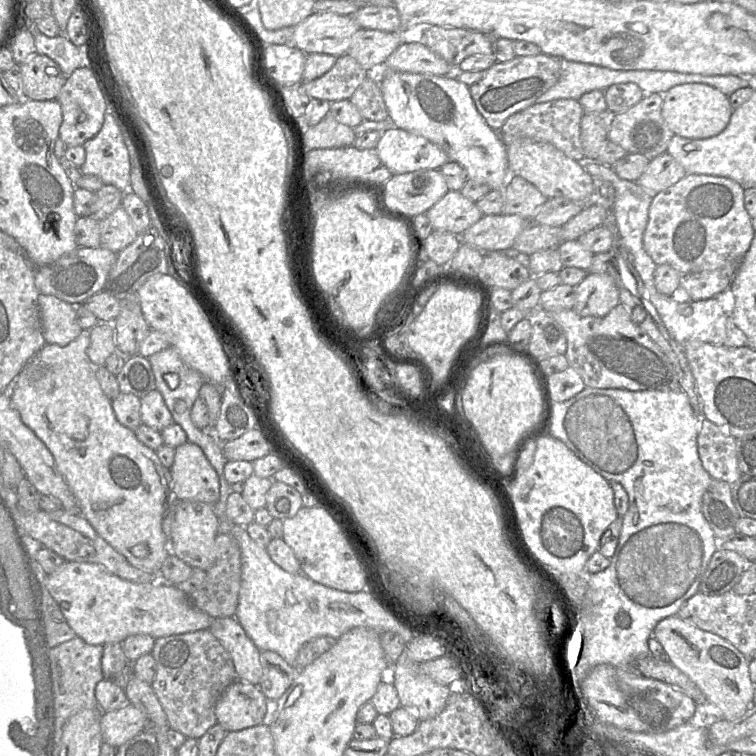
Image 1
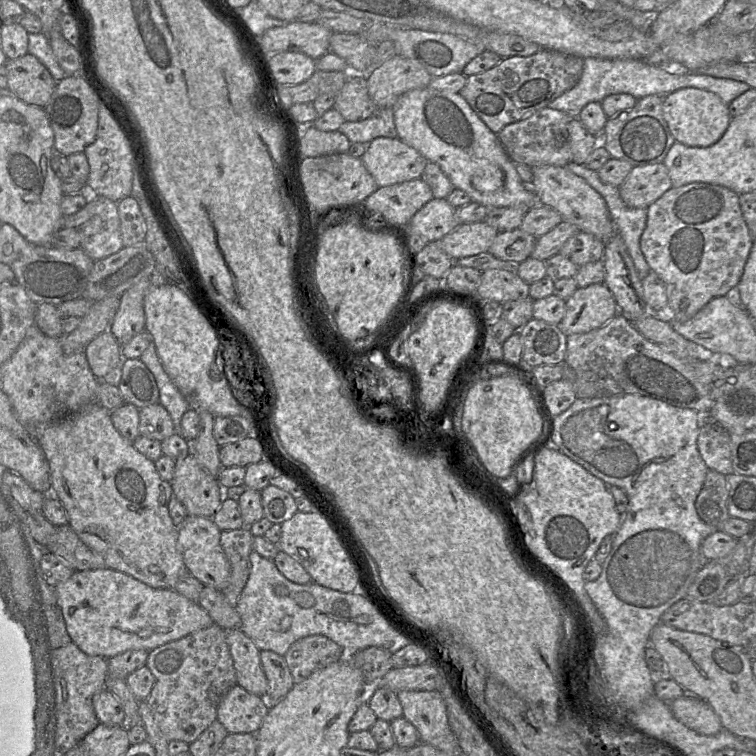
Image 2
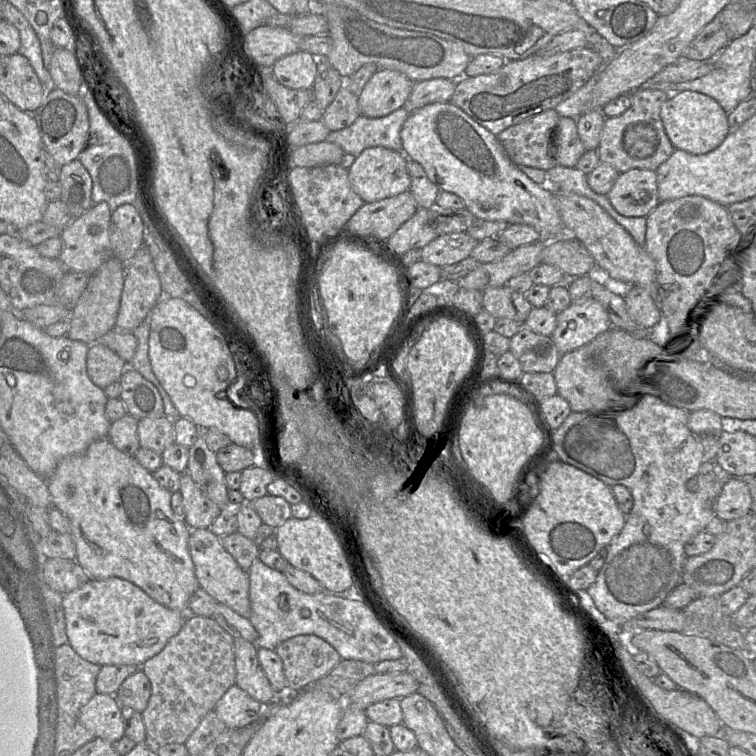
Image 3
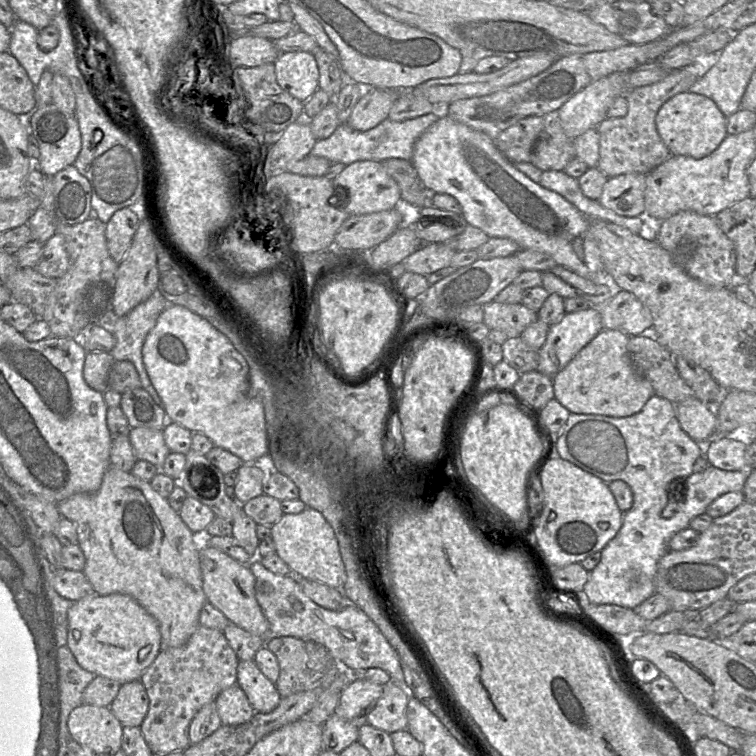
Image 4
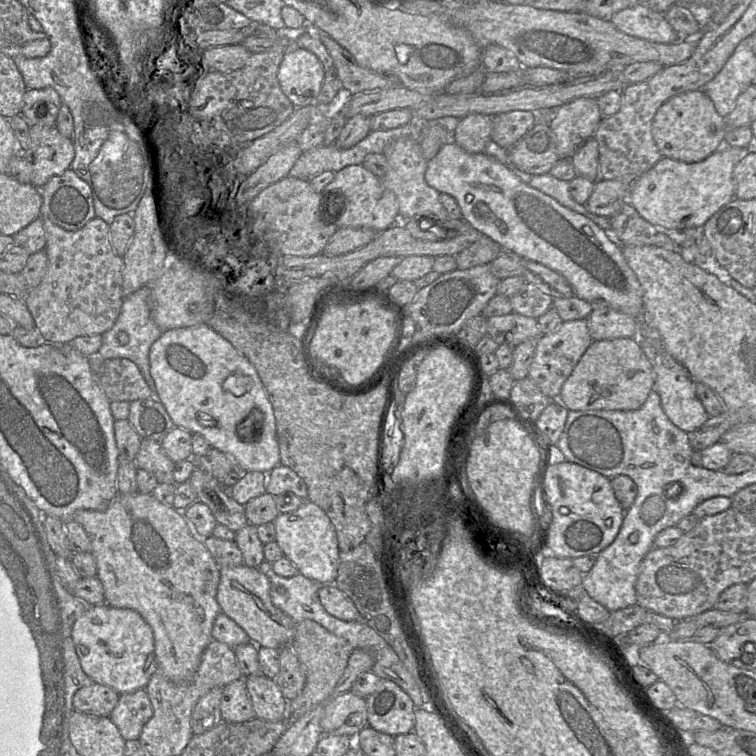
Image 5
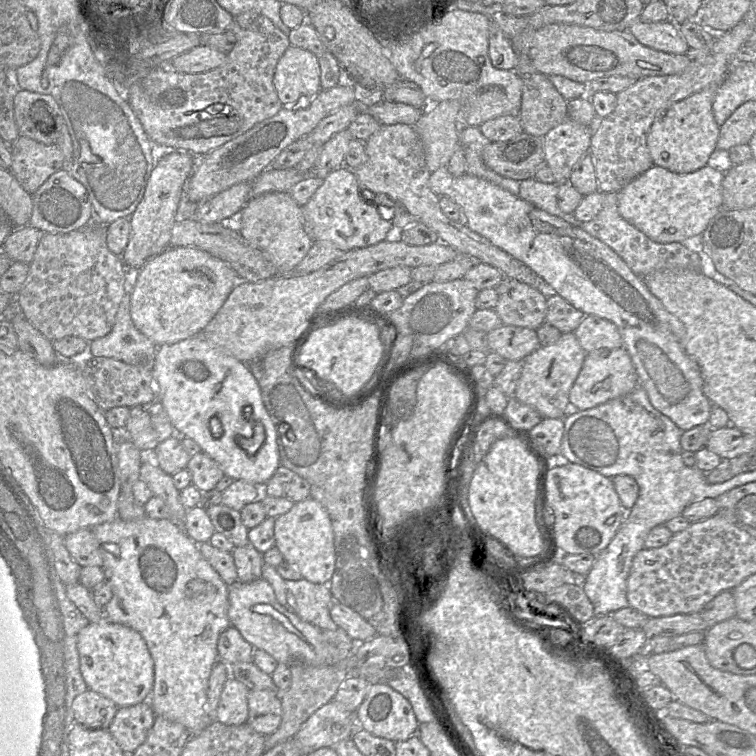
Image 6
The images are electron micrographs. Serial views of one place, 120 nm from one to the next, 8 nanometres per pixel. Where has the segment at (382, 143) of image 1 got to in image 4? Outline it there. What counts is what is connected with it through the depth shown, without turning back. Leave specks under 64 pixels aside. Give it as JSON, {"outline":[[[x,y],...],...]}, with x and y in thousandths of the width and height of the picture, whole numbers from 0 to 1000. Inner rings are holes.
{"outline":[[[480,212],[464,216],[440,238],[440,243],[444,257],[450,258],[452,253],[460,265],[455,265],[455,278],[462,286],[516,278],[532,269],[526,243],[501,213]]]}

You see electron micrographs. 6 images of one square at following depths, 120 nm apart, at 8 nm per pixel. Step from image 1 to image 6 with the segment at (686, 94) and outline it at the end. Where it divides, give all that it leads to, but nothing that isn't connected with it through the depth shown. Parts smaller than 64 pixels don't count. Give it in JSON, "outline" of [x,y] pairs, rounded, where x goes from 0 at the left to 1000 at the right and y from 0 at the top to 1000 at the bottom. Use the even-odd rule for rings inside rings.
{"outline":[[[942,110],[876,148],[862,163],[856,180],[864,217],[893,229],[913,229],[935,218],[940,204],[948,197],[952,167],[946,160],[942,140],[952,110]]]}

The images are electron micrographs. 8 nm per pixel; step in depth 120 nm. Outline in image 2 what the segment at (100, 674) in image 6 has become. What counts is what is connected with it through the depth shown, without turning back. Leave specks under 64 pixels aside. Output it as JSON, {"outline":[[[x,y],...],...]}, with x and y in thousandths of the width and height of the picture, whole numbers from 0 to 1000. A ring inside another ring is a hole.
{"outline":[[[146,751],[98,755],[73,782],[95,849],[119,868],[144,872],[169,860],[200,861],[283,825],[261,796],[231,780],[201,778]]]}

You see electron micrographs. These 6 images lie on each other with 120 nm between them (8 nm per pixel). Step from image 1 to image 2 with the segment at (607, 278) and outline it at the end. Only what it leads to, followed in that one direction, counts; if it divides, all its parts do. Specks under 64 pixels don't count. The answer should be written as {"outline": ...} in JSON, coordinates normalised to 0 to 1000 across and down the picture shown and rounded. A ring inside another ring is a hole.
{"outline":[[[800,374],[782,376],[762,385],[749,398],[749,414],[738,429],[749,443],[775,440],[804,427],[819,413]]]}

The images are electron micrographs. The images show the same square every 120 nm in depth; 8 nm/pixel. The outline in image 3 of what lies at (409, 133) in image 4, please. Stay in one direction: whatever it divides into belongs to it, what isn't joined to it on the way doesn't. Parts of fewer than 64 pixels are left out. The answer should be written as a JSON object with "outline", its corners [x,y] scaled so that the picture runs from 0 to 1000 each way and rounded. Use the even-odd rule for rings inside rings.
{"outline":[[[532,142],[501,156],[476,152],[463,167],[438,173],[431,187],[447,192],[455,202],[470,208],[484,196],[497,193],[532,200],[529,173],[542,149]]]}

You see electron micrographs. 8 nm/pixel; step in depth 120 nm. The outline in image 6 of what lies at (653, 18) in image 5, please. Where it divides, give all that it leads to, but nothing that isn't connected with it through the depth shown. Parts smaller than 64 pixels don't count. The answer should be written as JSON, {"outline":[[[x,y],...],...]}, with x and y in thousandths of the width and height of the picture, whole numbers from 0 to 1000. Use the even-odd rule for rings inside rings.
{"outline":[[[843,26],[831,41],[848,58],[862,65],[888,71],[911,71],[910,58],[889,28],[857,30]]]}

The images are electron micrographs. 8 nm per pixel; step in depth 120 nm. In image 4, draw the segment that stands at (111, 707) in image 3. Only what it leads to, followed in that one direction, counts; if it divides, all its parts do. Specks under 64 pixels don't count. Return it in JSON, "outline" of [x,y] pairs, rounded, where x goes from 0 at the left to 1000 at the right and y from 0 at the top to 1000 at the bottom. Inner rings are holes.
{"outline":[[[110,930],[94,940],[90,963],[99,980],[115,987],[127,999],[151,997],[160,991],[163,960],[148,943],[146,935]]]}

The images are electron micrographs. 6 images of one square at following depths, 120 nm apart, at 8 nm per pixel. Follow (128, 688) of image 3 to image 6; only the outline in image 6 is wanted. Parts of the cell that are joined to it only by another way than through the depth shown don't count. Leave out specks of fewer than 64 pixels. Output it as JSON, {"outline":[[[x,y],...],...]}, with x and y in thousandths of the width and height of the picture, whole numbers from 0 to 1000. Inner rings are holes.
{"outline":[[[194,926],[156,937],[143,966],[165,997],[172,999],[192,980],[204,951],[204,942]]]}

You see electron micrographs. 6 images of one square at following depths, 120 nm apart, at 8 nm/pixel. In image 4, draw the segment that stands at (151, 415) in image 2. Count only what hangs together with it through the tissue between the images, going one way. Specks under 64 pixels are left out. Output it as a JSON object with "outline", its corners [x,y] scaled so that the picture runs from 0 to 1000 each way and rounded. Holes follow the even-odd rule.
{"outline":[[[190,565],[173,566],[171,581],[181,608],[194,610],[213,622],[225,599],[217,585],[214,569]]]}

